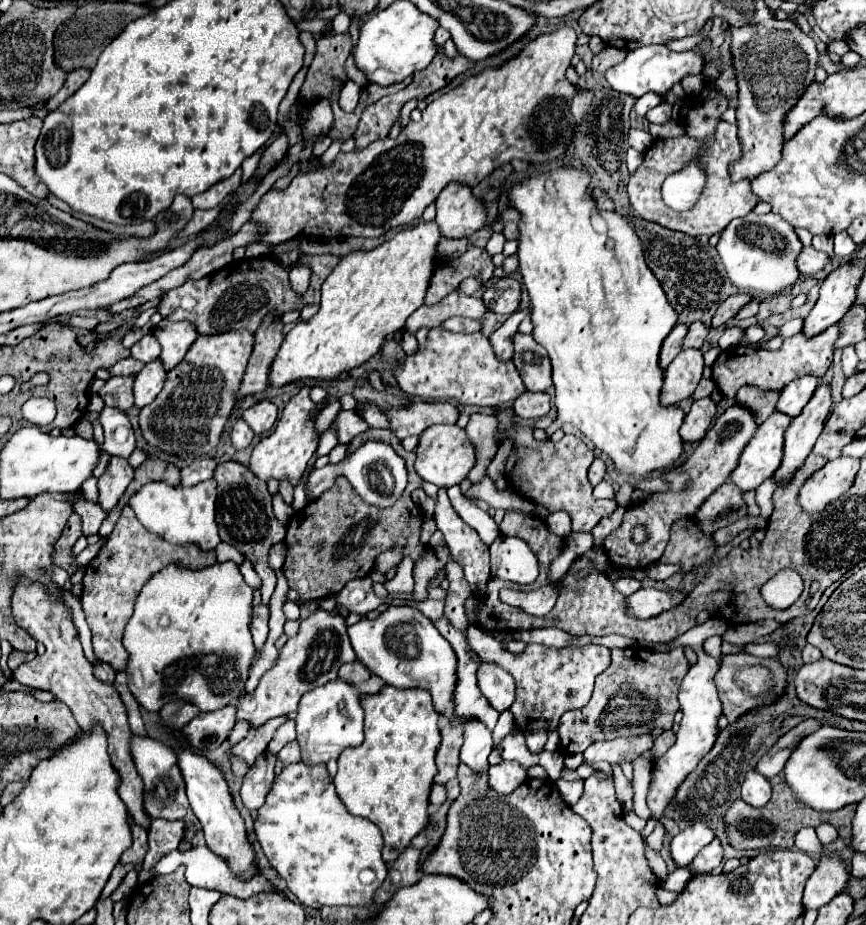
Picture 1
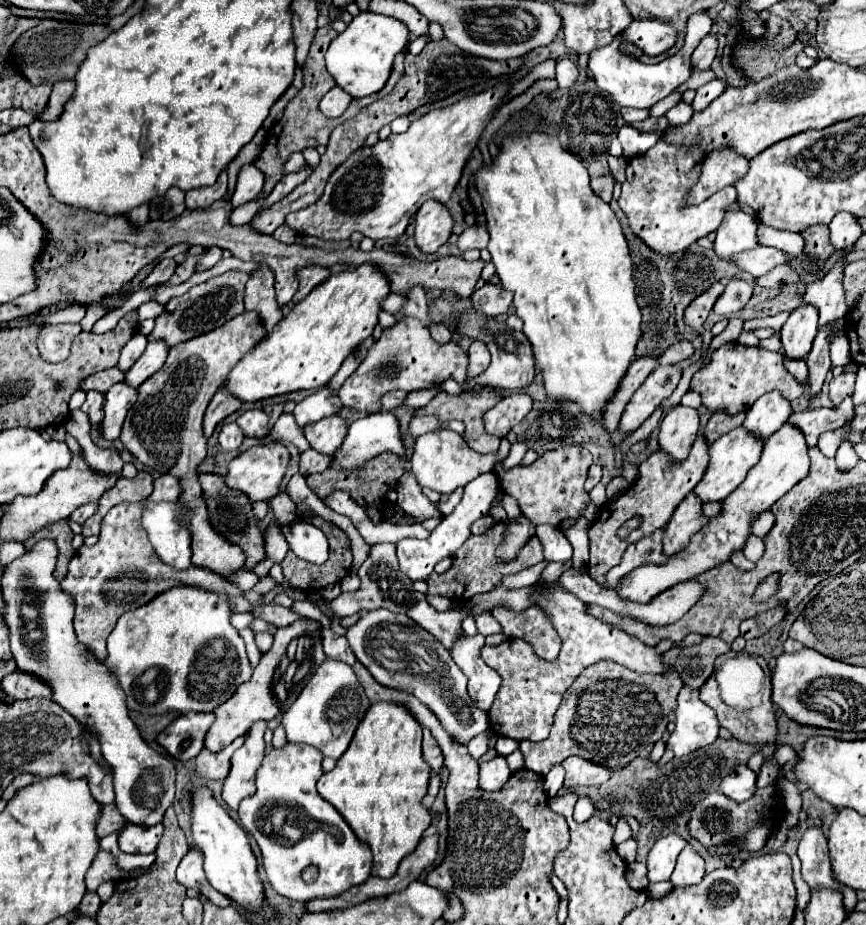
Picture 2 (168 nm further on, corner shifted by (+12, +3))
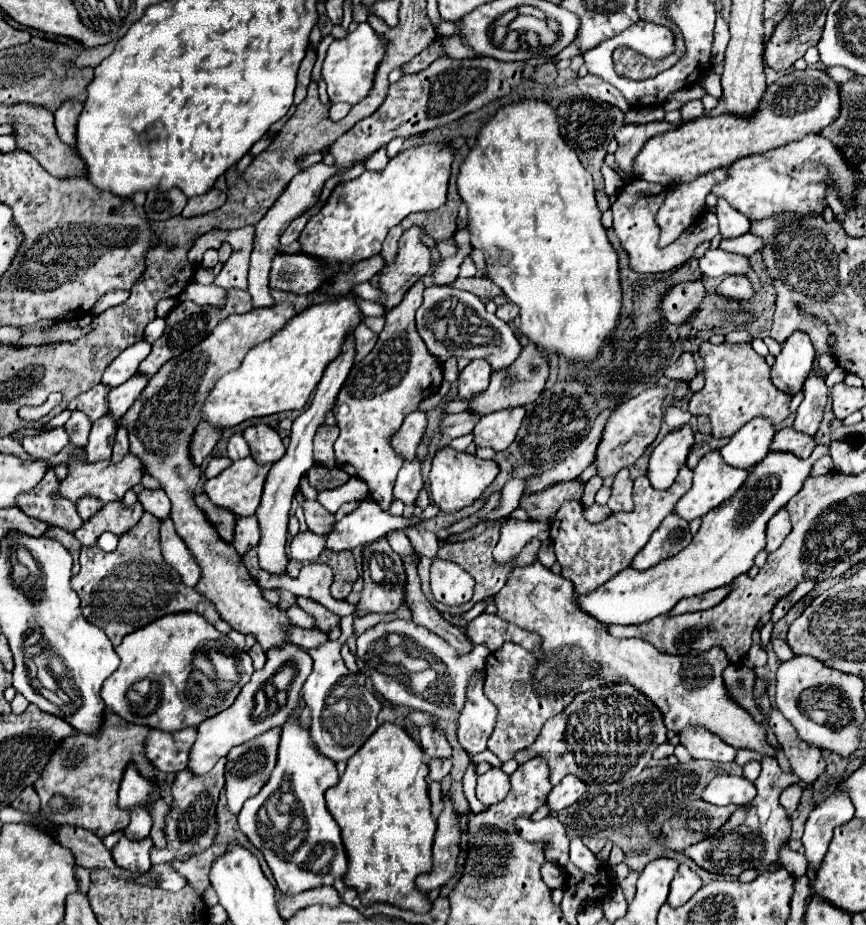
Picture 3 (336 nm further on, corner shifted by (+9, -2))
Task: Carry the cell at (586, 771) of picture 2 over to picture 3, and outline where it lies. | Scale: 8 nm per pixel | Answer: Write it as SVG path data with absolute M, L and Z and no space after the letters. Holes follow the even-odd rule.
M565 776L547 796L547 804L551 812L559 812L569 804L577 802L585 792L587 792L587 784L583 784L583 780L579 780L577 776Z

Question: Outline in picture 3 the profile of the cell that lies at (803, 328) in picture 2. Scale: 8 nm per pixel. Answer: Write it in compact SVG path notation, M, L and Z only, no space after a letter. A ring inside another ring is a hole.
M793 332L785 342L771 368L771 380L787 394L795 394L803 388L807 374L813 368L815 348L805 332Z

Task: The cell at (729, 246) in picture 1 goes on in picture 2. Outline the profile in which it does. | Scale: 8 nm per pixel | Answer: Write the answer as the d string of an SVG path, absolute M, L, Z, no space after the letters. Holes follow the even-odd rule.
M742 209L726 211L724 221L716 231L716 241L714 241L716 255L728 261L732 253L758 247L756 229L758 229L758 221L752 215L744 213Z

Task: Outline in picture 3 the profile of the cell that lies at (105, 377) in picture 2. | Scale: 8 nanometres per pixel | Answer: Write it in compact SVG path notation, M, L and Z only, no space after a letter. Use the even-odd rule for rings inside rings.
M97 384L91 390L79 394L75 400L71 400L69 410L83 410L91 420L97 420L107 412L109 392L111 390L105 384Z

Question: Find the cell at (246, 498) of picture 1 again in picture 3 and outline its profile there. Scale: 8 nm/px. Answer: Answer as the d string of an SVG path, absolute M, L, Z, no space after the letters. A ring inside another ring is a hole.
M203 492L195 494L195 502L205 512L209 522L215 526L219 536L225 542L233 542L233 532L235 532L237 516L231 516L231 512L227 512L227 508L215 508L215 504L211 504L211 500L207 500L207 496L203 496Z

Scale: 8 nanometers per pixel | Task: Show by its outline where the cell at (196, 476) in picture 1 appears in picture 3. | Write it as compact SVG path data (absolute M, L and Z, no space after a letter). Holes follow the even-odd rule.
M155 488L155 490L143 490L139 492L139 502L143 504L145 512L151 512L153 516L157 516L159 520L167 518L171 512L171 502L169 496L163 492L163 488Z

